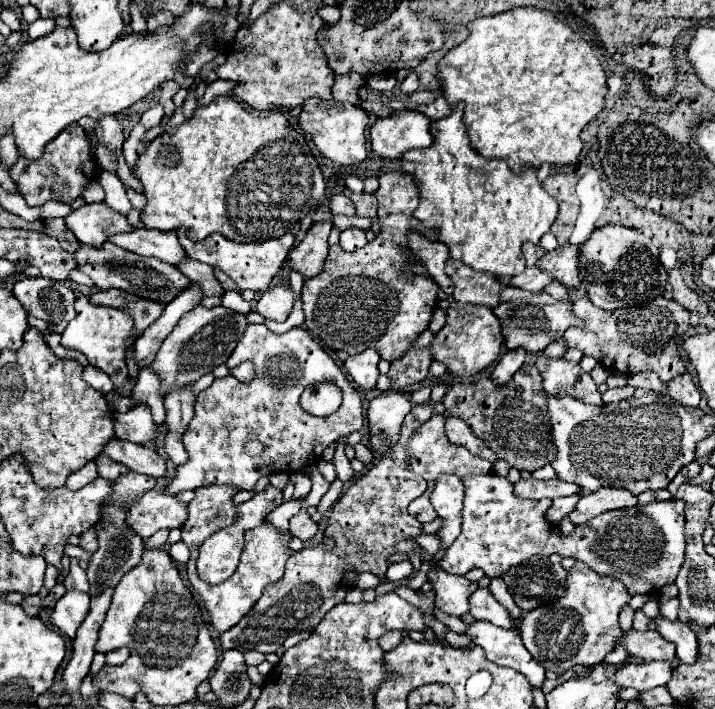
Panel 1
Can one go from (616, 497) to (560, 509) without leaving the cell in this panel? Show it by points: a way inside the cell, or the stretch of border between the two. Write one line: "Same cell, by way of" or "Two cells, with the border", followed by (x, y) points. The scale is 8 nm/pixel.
Two cells, with the border (569, 517), (569, 514), (571, 514), (571, 512), (573, 512), (573, 510), (575, 509), (577, 502), (579, 502), (579, 500), (581, 499), (582, 493)

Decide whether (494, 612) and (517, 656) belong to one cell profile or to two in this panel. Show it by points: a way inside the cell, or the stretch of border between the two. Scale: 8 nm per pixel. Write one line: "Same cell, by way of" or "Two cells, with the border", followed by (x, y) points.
Two cells, with the border (475, 620), (489, 621), (491, 622), (491, 624), (494, 624), (495, 626), (506, 628), (507, 630), (518, 631)

